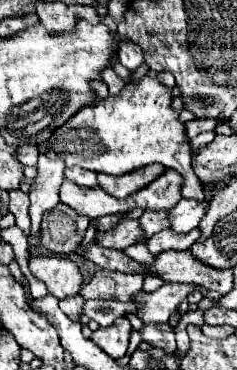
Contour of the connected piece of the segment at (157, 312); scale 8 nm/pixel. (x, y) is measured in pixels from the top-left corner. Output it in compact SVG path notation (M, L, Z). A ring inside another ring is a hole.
M164 283L154 293L140 293L136 295L136 303L142 303L142 309L136 311L136 315L144 323L166 323L170 315L176 311L176 307L192 293L196 285L192 283Z

